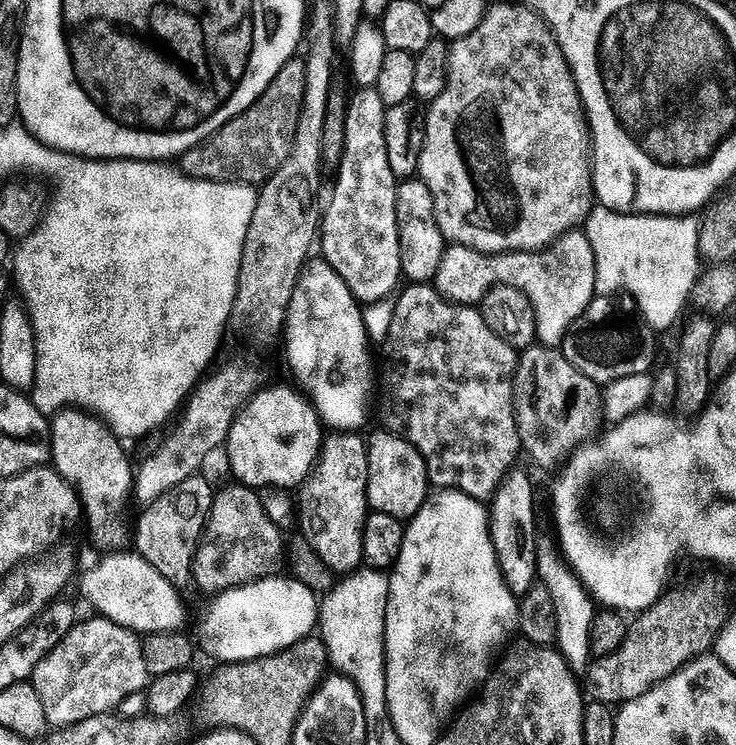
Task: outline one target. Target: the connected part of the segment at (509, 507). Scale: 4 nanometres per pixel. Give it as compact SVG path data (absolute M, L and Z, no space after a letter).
M521 470L509 472L490 501L490 527L496 561L506 586L517 598L527 595L538 584L539 550L541 541L536 540L536 492L532 480Z

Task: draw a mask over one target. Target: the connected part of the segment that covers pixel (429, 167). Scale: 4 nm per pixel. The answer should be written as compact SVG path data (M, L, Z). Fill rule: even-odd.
M523 3L520 4L496 4L492 9L489 7L480 25L466 38L457 40L451 45L448 85L438 99L431 101L426 112L424 149L418 173L419 179L424 181L430 194L434 194L436 221L445 241L449 245L461 244L491 256L497 256L500 252L539 252L541 248L549 248L559 236L577 231L587 221L594 207L590 129L584 104L580 101L580 92L576 88L576 80L572 77L572 67L562 54L560 43L544 17Z

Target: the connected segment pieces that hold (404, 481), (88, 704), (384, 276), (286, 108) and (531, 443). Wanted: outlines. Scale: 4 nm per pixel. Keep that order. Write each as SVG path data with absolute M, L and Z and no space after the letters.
M379 430L367 437L368 446L368 507L371 511L390 514L408 522L430 495L428 471L422 454L408 440L393 432Z
M94 619L85 624L84 621L77 623L70 634L63 636L57 643L51 654L38 662L32 675L30 682L38 690L38 698L42 698L42 710L46 710L46 718L53 729L69 728L86 718L115 713L123 700L135 692L144 692L150 683L146 658L142 658L144 645L141 637L108 619Z
M361 87L348 104L344 116L344 155L338 165L340 173L336 176L336 189L332 192L332 201L322 216L322 231L318 236L318 248L321 248L324 263L329 264L346 282L353 296L361 305L369 306L388 298L390 292L397 291L396 283L401 283L400 239L398 238L398 218L396 217L396 176L390 170L390 158L386 154L384 137L384 113L382 98L375 87Z
M293 58L290 62L286 62L286 66L282 66L282 70L278 70L278 74L274 78L274 82L270 82L270 86L266 86L266 90L254 102L254 106L247 108L242 114L238 114L229 124L222 126L215 134L201 142L198 146L194 146L189 152L185 152L182 157L182 171L185 176L192 176L195 180L214 180L218 184L251 184L253 186L263 186L273 179L281 171L280 167L294 156L296 147L296 136L298 135L298 122L302 114L302 102L306 98L306 63L303 59Z
M560 348L523 349L518 356L515 386L520 447L532 455L534 463L544 468L563 465L576 450L601 433L605 421L603 389L570 366Z

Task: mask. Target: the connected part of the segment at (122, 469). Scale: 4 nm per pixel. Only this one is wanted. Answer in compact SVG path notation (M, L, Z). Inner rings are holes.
M61 410L51 417L50 427L52 430L52 458L56 473L63 478L72 488L76 489L79 503L82 505L82 512L88 515L88 532L92 535L92 544L101 548L101 553L123 553L130 544L130 524L124 521L120 511L124 508L128 496L134 492L134 464L128 461L124 453L125 445L120 437L112 433L111 428L103 420L79 410Z

